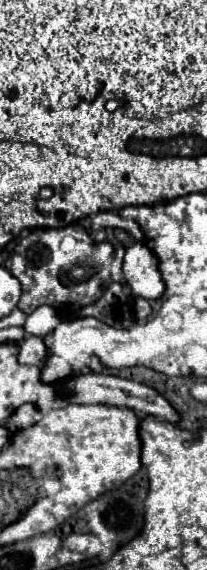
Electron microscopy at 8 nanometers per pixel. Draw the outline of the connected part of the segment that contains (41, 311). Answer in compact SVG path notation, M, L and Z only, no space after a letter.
M41 305L41 307L37 307L31 315L27 315L27 321L25 321L23 329L25 329L27 333L31 333L31 335L45 337L45 335L51 333L57 325L59 325L59 317L55 315L53 307Z

